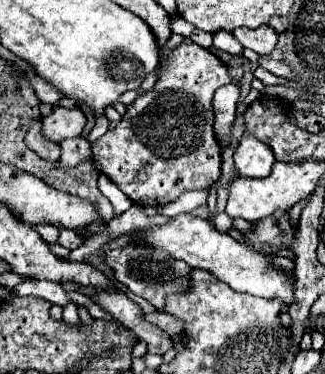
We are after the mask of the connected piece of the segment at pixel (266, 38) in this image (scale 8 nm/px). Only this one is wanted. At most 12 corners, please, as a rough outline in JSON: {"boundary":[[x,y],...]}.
{"boundary":[[268,25],[238,27],[232,35],[242,47],[270,55],[278,33]]}

